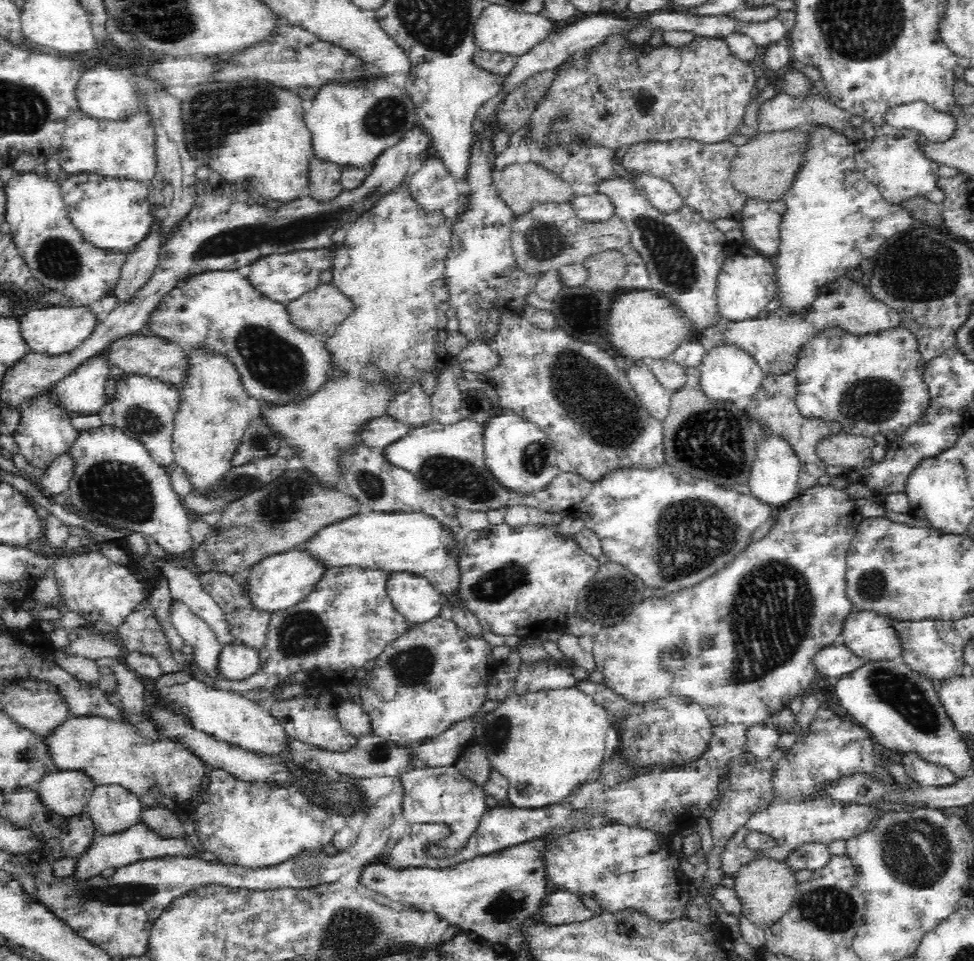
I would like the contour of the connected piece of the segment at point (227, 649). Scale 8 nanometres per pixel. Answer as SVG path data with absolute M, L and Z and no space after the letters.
M234 641L224 645L220 654L222 673L237 680L253 675L260 663L259 650L242 642Z

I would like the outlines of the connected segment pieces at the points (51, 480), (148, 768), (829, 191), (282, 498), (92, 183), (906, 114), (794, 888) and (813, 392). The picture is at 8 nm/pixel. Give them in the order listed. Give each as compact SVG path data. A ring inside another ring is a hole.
M72 449L65 450L59 454L45 469L45 473L40 477L40 490L47 497L54 494L67 494L70 484L76 472L76 459L72 456Z
M69 715L62 724L58 724L52 731L42 736L42 743L46 746L48 757L56 769L82 769L92 777L94 784L123 784L130 791L137 793L142 806L154 801L164 801L170 808L187 812L190 808L189 798L200 788L208 772L204 759L184 742L166 737L161 742L152 743L152 740L142 737L135 727L109 720L104 716Z
M809 128L813 144L808 160L802 166L794 186L784 196L788 210L783 214L780 228L780 245L773 261L775 264L775 296L778 306L790 318L808 316L819 292L830 282L836 281L851 270L856 270L862 259L876 258L881 249L897 234L906 231L916 223L908 210L901 204L884 199L878 185L868 180L856 168L854 143L843 134L831 128Z
M286 467L278 478L228 504L221 519L202 542L183 557L198 574L225 572L234 576L249 572L267 556L301 546L330 524L350 518L365 509L358 497L340 485L327 485L308 467Z
M71 174L61 184L63 202L73 226L97 248L129 255L153 232L155 219L149 202L150 184L137 180Z
M923 102L892 107L884 115L889 125L922 134L936 144L948 142L957 128L956 118L951 113L934 110Z
M764 855L747 860L740 866L734 886L744 903L742 914L763 929L769 924L775 923L792 908L797 896L799 883L794 875L795 871L786 859L776 859Z
M900 322L890 328L878 329L876 332L855 333L842 327L842 325L826 325L824 328L818 329L813 335L798 350L794 366L794 371L798 375L798 379L800 379L800 386L798 386L798 392L800 393L797 399L798 407L801 408L802 415L839 420L844 425L842 430L865 436L866 438L872 439L875 443L884 446L890 444L897 435L904 432L911 424L914 424L915 420L918 420L923 415L929 403L929 395L927 394L927 386L921 379L921 370L927 361L922 360L919 341L914 332L912 332L912 329Z

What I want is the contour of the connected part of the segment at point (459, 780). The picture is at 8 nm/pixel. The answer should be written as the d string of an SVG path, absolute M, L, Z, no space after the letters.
M455 764L411 769L403 774L402 781L404 820L417 824L446 824L450 832L456 832L456 850L468 844L469 836L489 809L484 787L462 774Z

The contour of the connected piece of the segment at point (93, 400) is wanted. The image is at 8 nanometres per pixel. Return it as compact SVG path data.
M96 356L78 366L66 378L55 384L58 404L76 416L90 416L106 404L106 386L109 362Z

